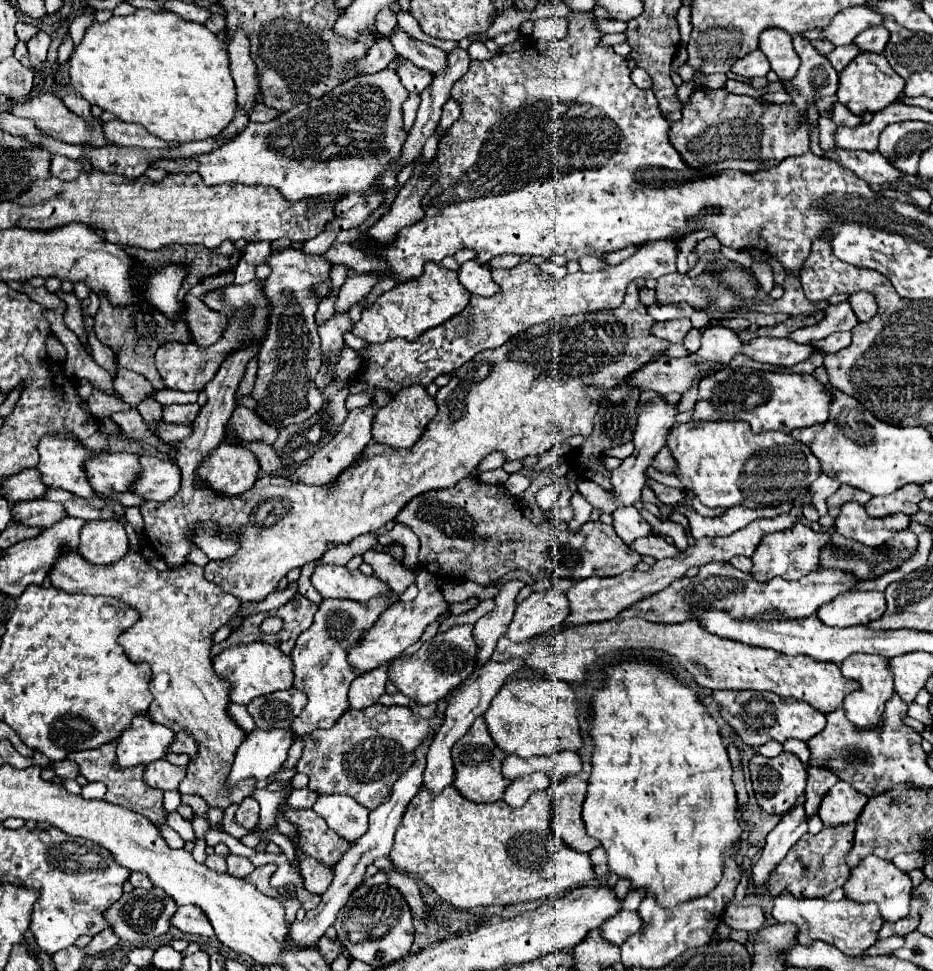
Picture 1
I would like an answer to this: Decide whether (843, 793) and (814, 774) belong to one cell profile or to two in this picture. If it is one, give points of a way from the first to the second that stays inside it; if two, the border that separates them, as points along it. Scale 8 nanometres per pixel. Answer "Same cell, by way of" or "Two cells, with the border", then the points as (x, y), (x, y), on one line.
Two cells, with the border (818, 815), (820, 804), (823, 803), (824, 796), (828, 795), (828, 792), (831, 791), (833, 787), (835, 787), (836, 782), (839, 782), (839, 780)

